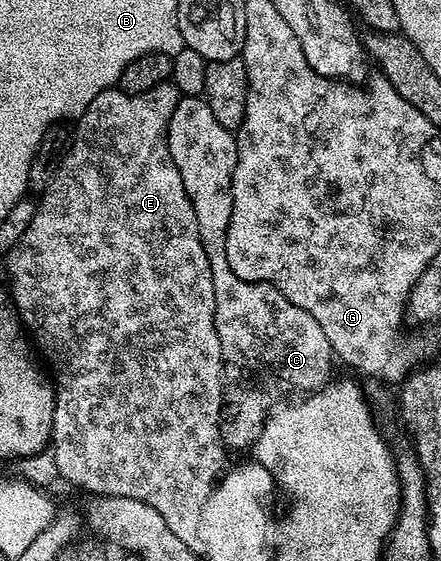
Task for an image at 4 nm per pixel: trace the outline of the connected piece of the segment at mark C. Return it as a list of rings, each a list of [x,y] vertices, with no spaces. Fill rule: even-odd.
[[[183,96],[178,100],[175,112],[169,121],[168,140],[171,160],[175,164],[175,168],[179,168],[179,176],[183,176],[183,188],[187,188],[187,196],[195,208],[195,220],[199,220],[199,236],[203,240],[203,252],[207,252],[207,260],[211,264],[211,280],[215,280],[215,332],[219,332],[219,348],[221,349],[221,363],[223,364],[221,395],[225,398],[225,404],[221,412],[221,439],[224,440],[226,447],[230,451],[243,449],[246,451],[249,447],[252,447],[258,436],[261,435],[263,424],[269,419],[270,414],[273,413],[278,404],[284,403],[290,396],[308,396],[316,392],[316,390],[321,390],[329,385],[331,381],[329,373],[332,372],[333,366],[335,367],[335,355],[327,336],[323,333],[323,328],[319,328],[319,320],[315,320],[315,316],[311,316],[311,312],[303,312],[303,308],[291,304],[291,300],[287,300],[287,296],[283,296],[283,292],[279,292],[271,284],[248,282],[239,276],[235,276],[235,272],[231,272],[231,264],[227,264],[225,241],[227,240],[227,228],[231,216],[231,204],[233,203],[231,200],[231,184],[233,183],[233,173],[237,163],[237,139],[234,131],[223,128],[223,124],[219,124],[219,120],[215,120],[208,101],[204,97]]]

